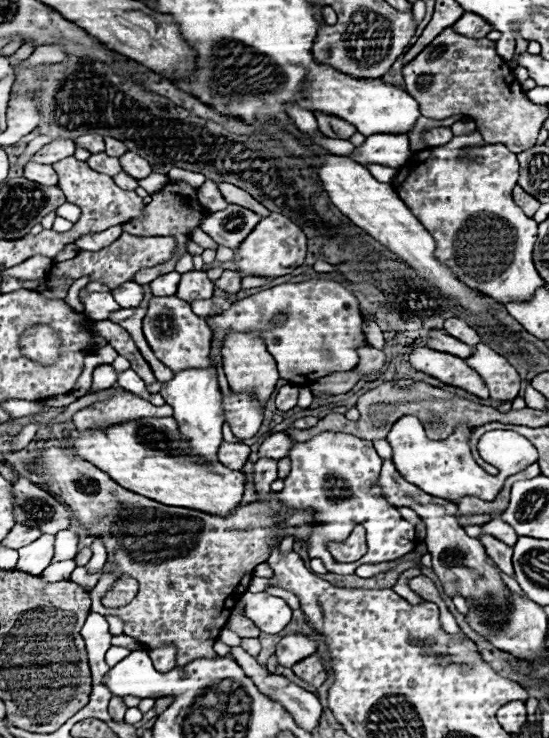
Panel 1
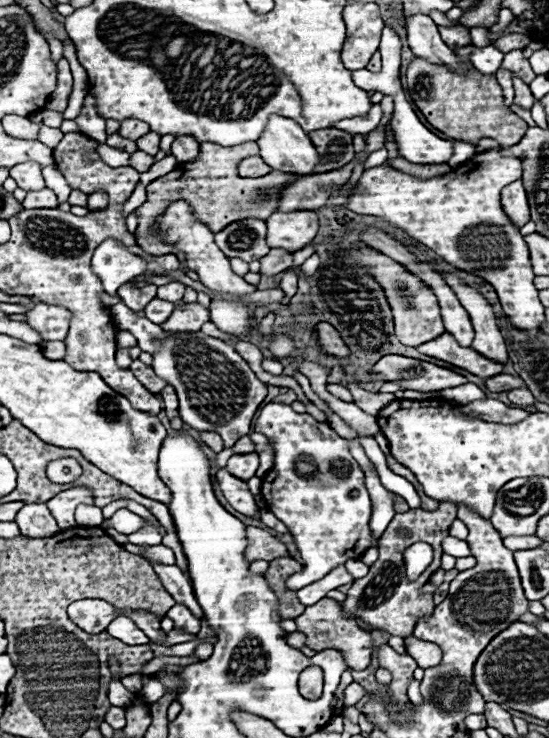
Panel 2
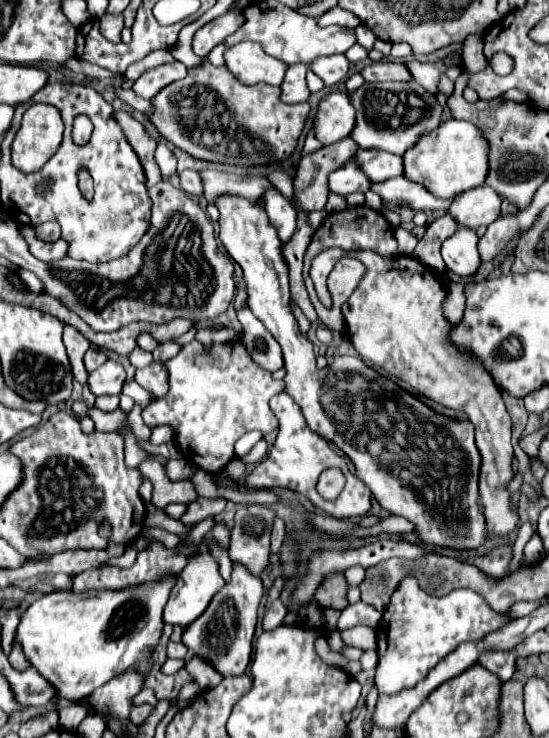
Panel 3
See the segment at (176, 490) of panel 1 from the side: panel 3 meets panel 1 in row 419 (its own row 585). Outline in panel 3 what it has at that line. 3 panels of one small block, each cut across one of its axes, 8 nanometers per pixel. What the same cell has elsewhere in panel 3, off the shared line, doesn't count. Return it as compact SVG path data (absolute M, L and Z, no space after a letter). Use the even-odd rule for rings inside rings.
M168 578L158 584L126 588L118 592L90 590L86 594L74 594L74 592L44 594L22 612L14 640L22 646L22 652L28 658L28 662L52 684L52 688L60 698L84 700L98 686L122 674L126 668L130 668L136 662L136 646L138 646L138 656L142 656L148 648L158 644L164 626L162 608L168 600L172 586L174 586L174 578Z

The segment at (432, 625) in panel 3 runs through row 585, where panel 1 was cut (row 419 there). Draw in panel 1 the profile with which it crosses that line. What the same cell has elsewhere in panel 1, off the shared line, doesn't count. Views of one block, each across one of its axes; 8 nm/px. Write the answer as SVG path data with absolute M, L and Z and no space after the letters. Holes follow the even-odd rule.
M404 416L402 420L398 420L394 424L394 428L390 430L386 440L390 442L392 452L394 452L394 466L410 484L416 484L424 492L428 492L436 498L444 498L444 500L460 500L464 496L476 496L480 500L492 502L492 500L496 500L498 492L504 488L506 478L520 472L522 466L520 466L520 462L514 462L514 466L506 468L504 476L502 474L498 474L498 476L486 474L474 462L474 458L470 454L468 436L470 436L470 428L460 426L446 440L430 440L428 436L424 436L424 428L416 416Z

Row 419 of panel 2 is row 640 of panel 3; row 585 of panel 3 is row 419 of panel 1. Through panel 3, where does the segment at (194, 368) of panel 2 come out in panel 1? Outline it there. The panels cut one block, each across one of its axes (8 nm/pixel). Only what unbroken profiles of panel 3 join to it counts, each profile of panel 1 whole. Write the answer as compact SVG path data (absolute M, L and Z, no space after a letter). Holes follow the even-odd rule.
M230 396L230 402L224 402L224 416L226 416L226 422L230 424L234 436L240 440L252 438L262 424L262 408L258 406L258 402L250 400L250 396Z

